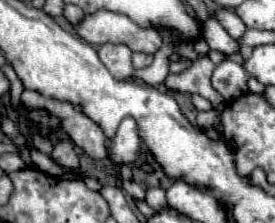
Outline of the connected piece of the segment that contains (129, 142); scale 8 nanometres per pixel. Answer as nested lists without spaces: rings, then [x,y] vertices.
[[[125,118],[111,140],[111,158],[119,164],[135,164],[141,152],[141,138],[137,136],[137,126],[133,118]]]

